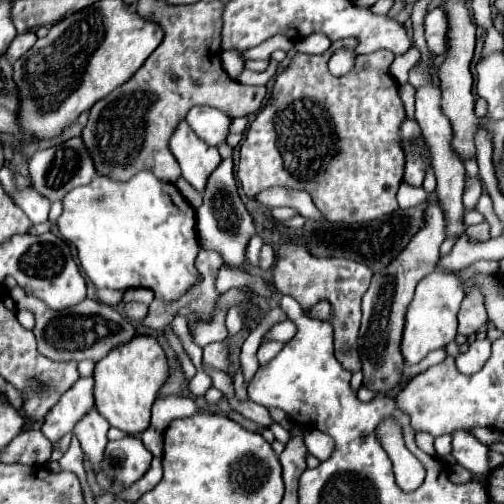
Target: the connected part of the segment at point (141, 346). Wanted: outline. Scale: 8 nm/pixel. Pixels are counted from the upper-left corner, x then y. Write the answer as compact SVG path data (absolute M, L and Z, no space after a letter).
M136 334L132 340L118 344L94 368L94 398L96 410L110 422L110 426L128 434L138 434L148 428L150 408L158 396L160 386L168 376L166 354L160 344L146 334Z

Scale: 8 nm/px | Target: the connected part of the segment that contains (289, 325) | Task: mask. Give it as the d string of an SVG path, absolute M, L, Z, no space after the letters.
M288 319L277 323L268 331L267 335L262 341L262 344L273 340L287 343L295 336L296 330L296 326Z

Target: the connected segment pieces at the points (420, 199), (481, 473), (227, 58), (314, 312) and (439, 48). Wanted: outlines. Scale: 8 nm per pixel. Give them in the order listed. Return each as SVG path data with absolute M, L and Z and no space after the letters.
M406 182L400 184L400 190L398 190L398 204L400 208L412 208L412 206L418 206L418 204L424 204L428 200L428 194L424 188L414 188Z
M456 430L452 434L452 456L460 466L472 472L472 480L480 482L490 472L488 448L480 444L478 438L468 430Z
M224 50L222 52L222 66L228 70L228 74L236 80L238 74L244 70L246 66L246 60L242 56L240 50Z
M322 300L312 310L308 310L306 314L312 318L318 318L318 320L328 320L330 318L330 304L326 300Z
M444 6L430 10L424 18L428 50L436 56L444 56L448 50L448 14Z

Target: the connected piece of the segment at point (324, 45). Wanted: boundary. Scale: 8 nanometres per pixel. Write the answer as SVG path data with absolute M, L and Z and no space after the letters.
M310 34L296 42L296 50L302 54L324 54L330 48L330 40L324 34Z

